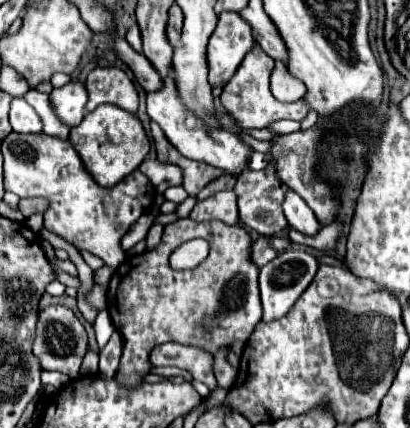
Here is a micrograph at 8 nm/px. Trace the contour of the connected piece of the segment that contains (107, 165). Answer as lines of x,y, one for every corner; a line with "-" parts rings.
100,105
88,113
80,125
72,127
70,143
78,151
88,173
102,187
114,187
120,183
126,175
138,169
150,151
150,141
140,119
132,113
126,113
124,109
118,109
118,105

